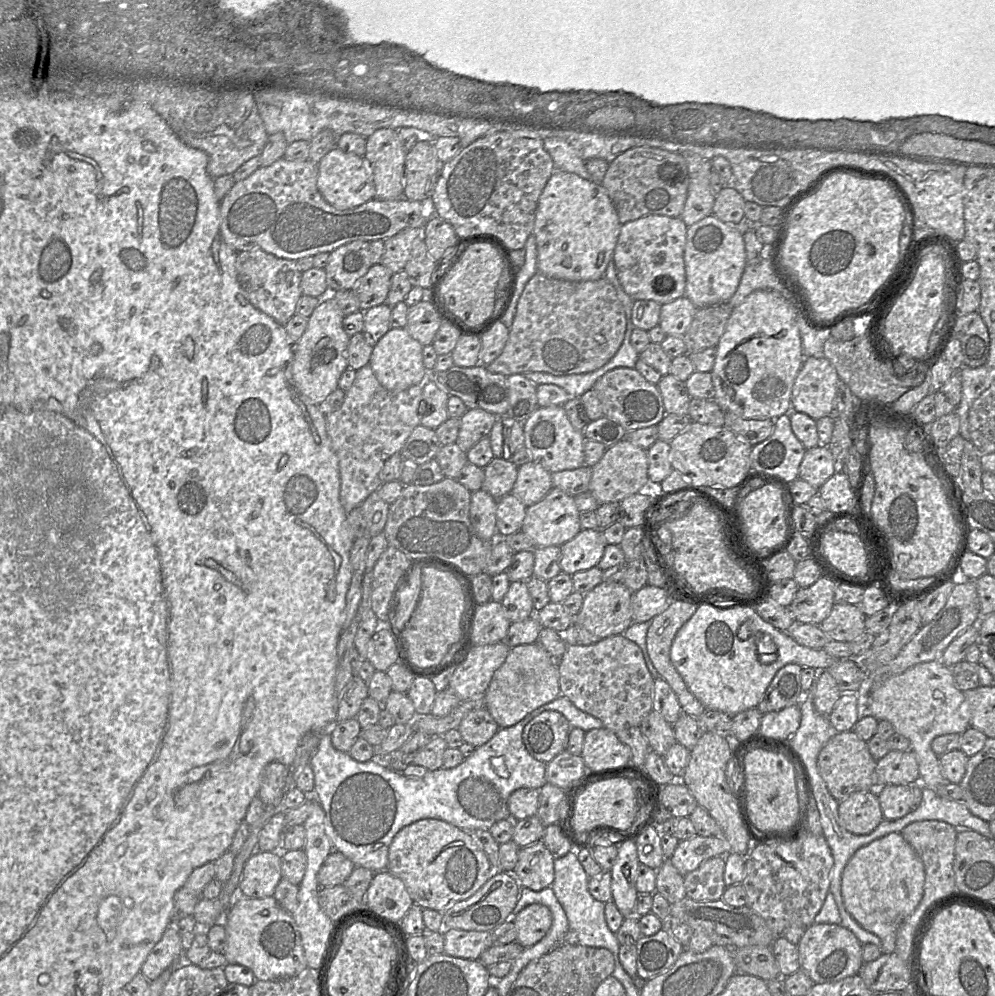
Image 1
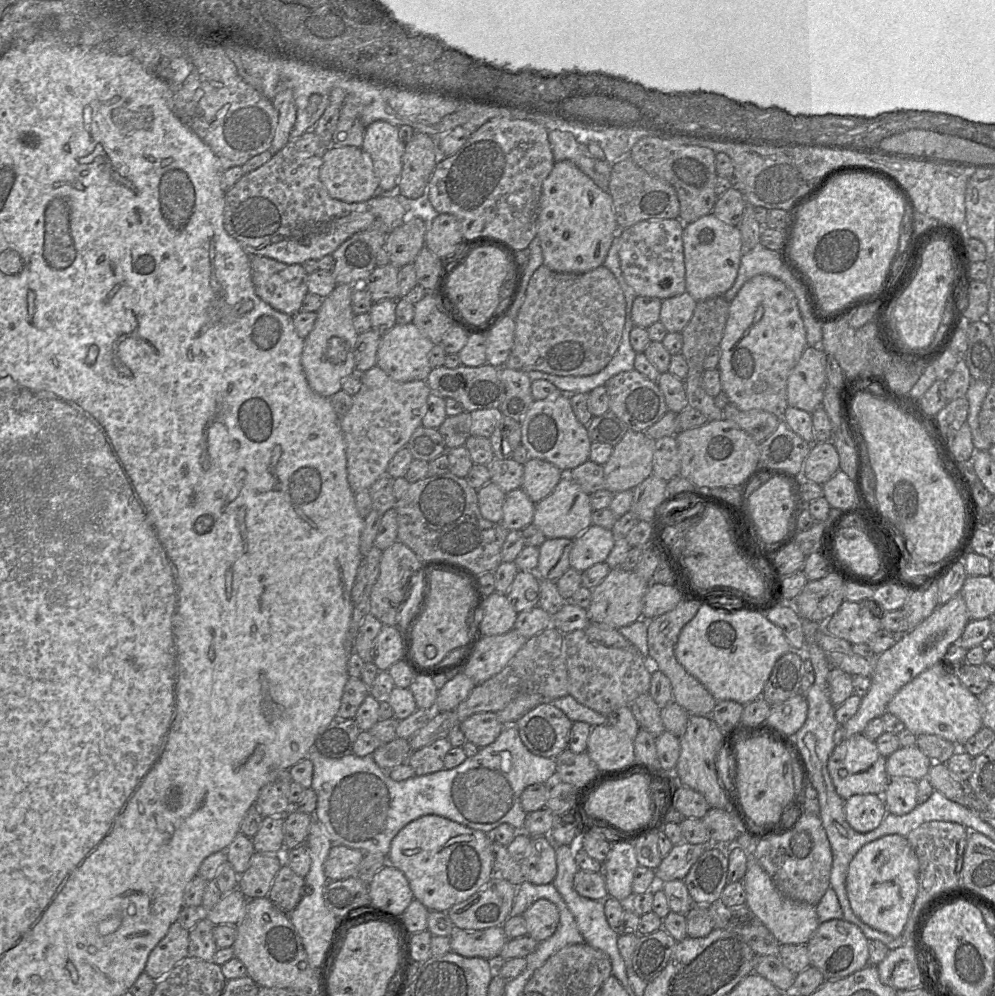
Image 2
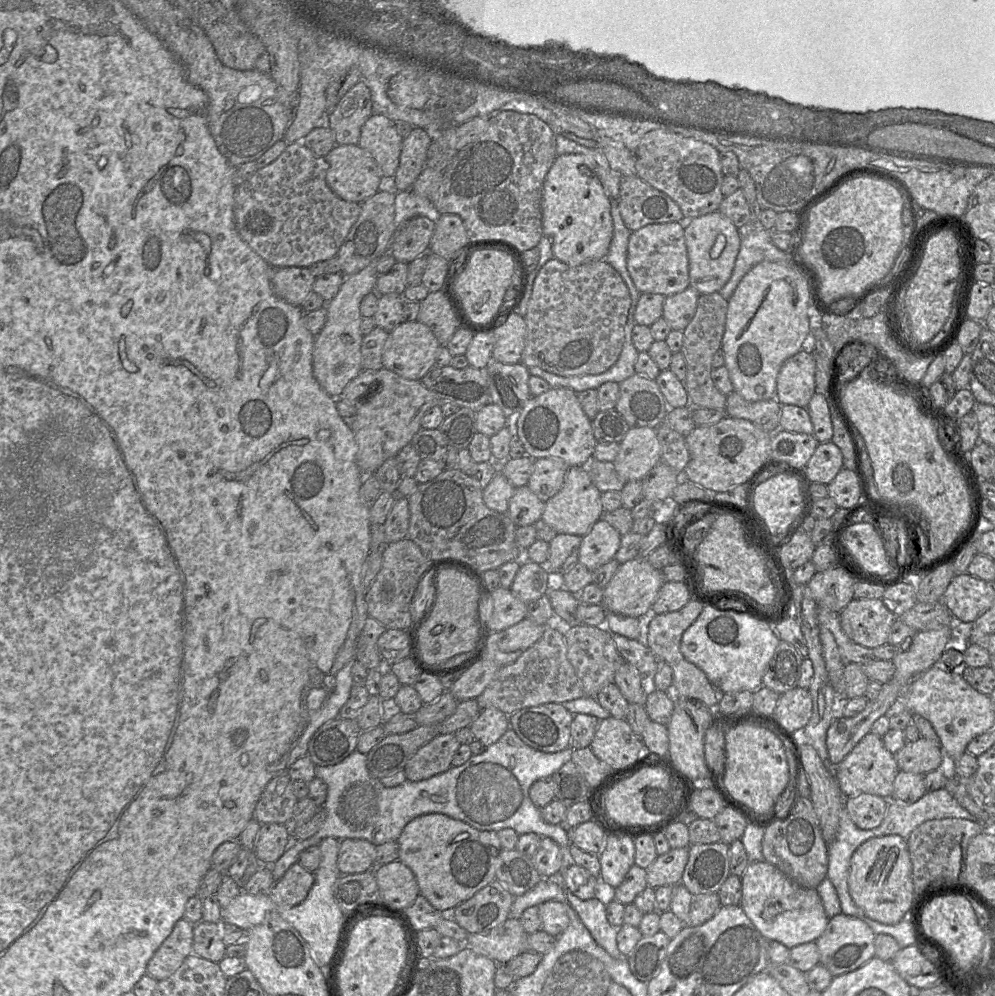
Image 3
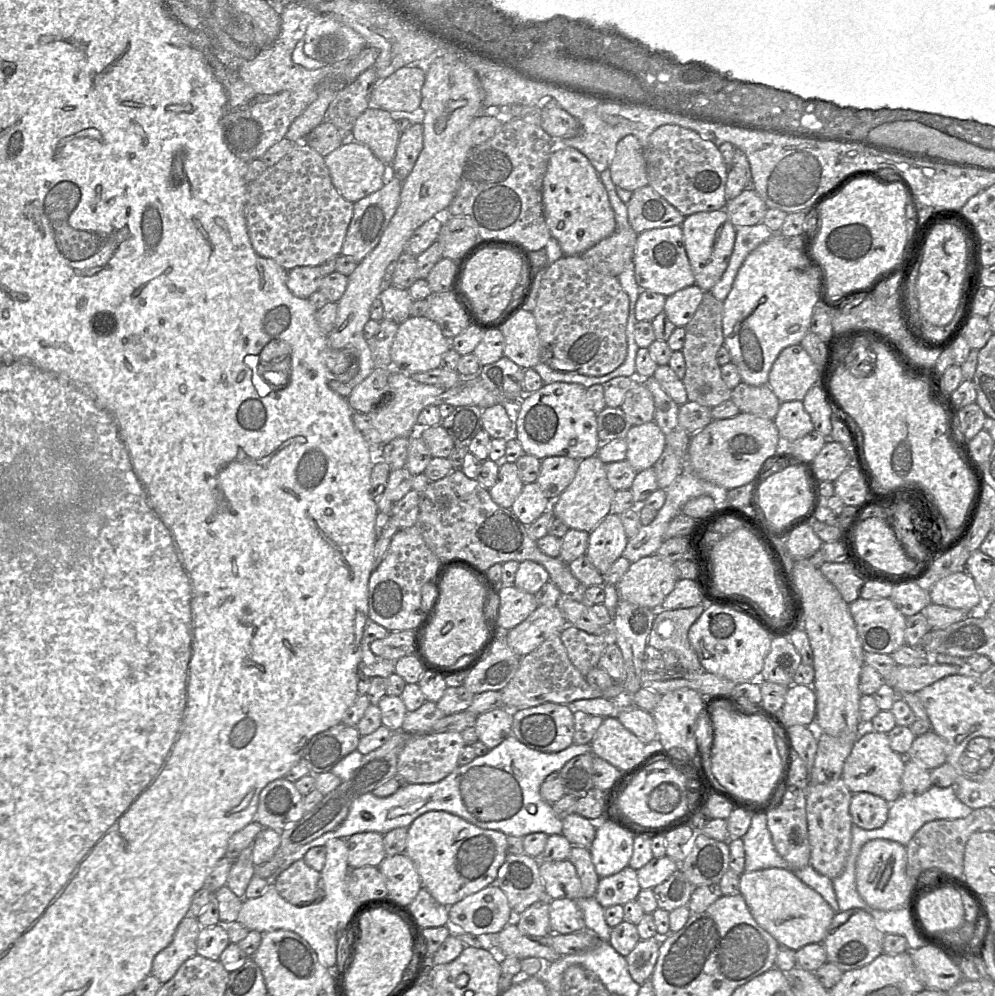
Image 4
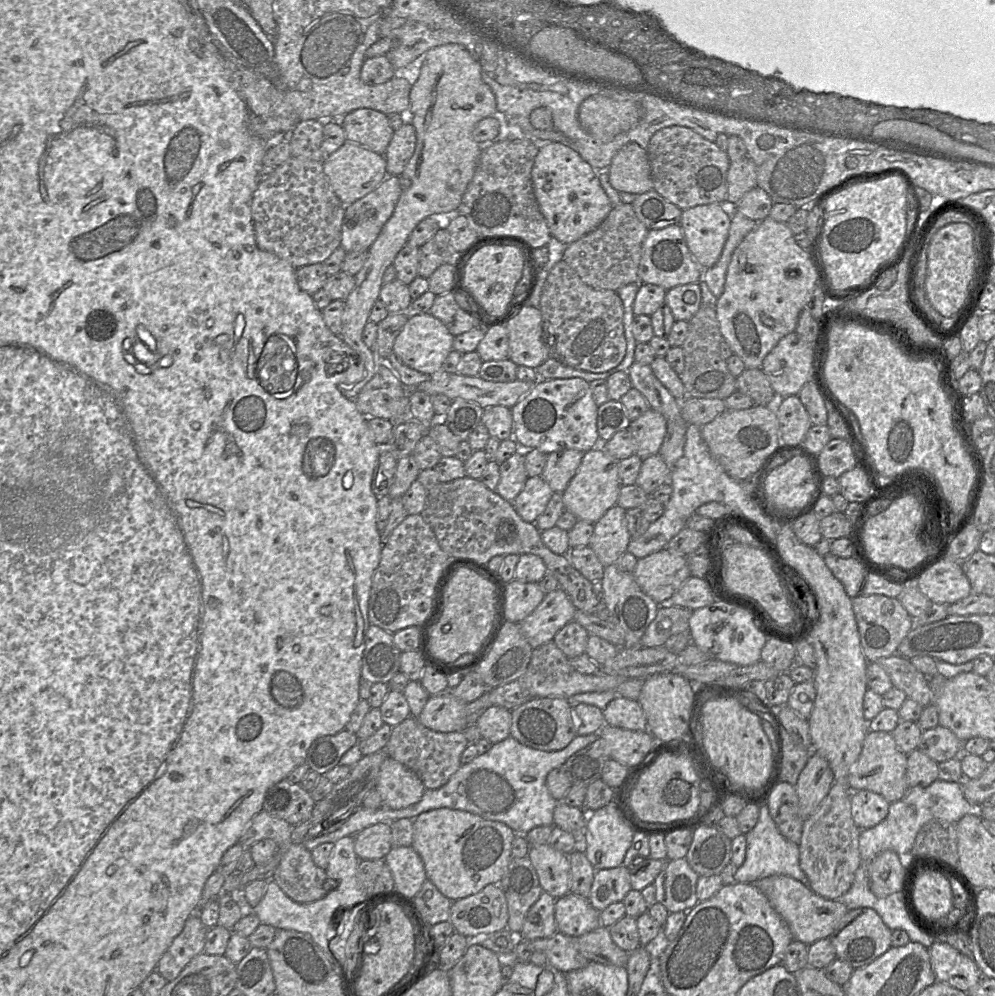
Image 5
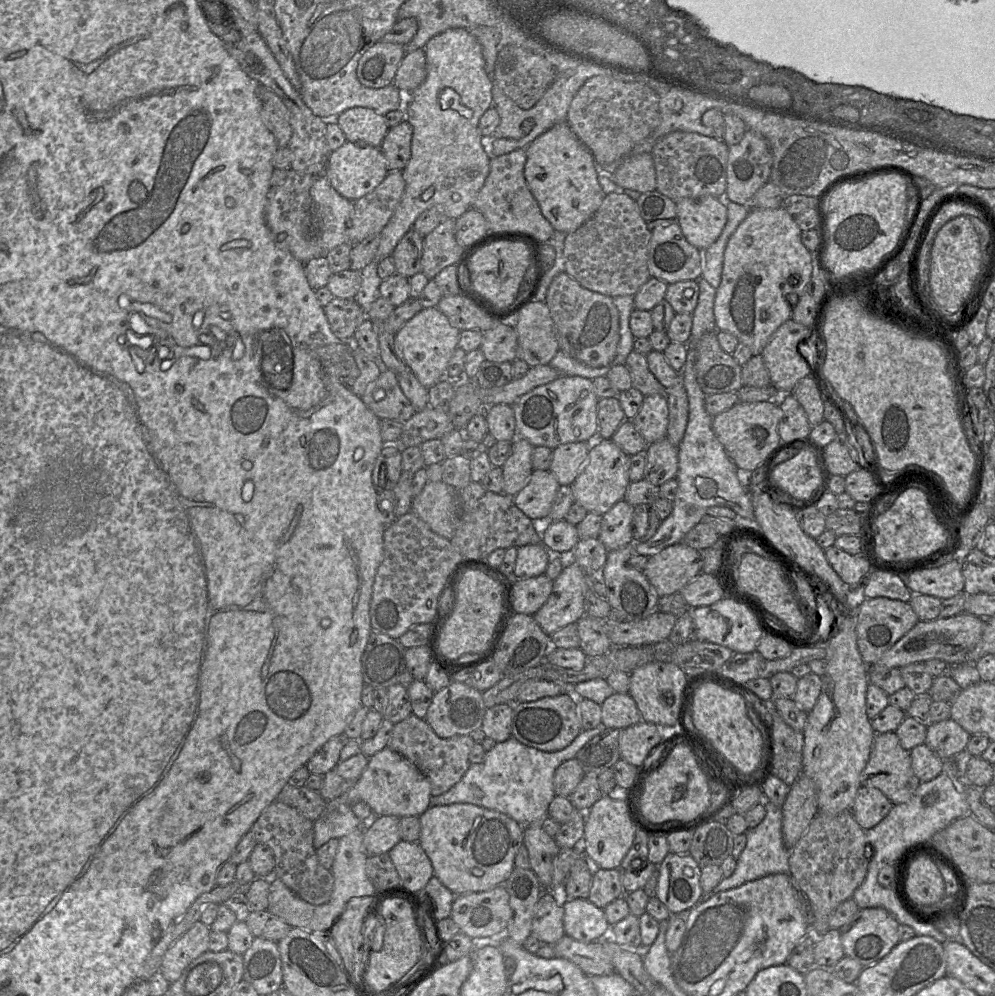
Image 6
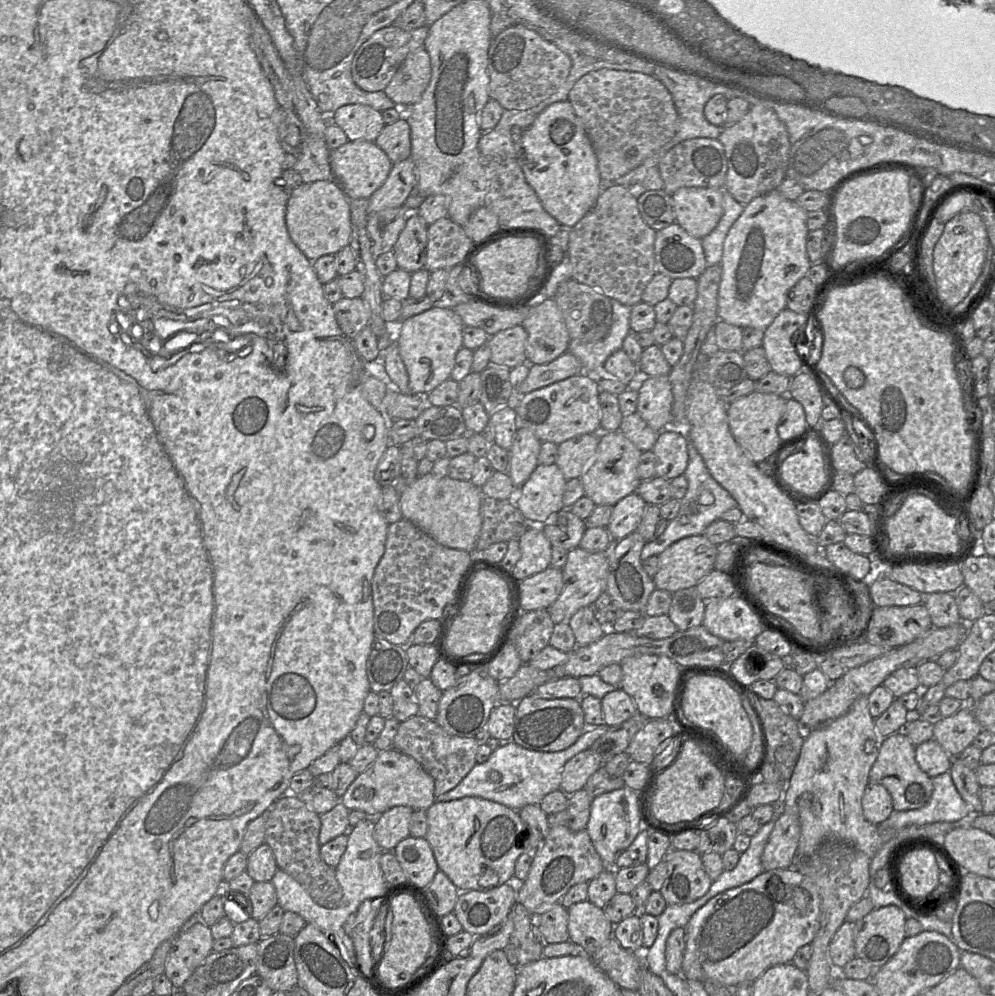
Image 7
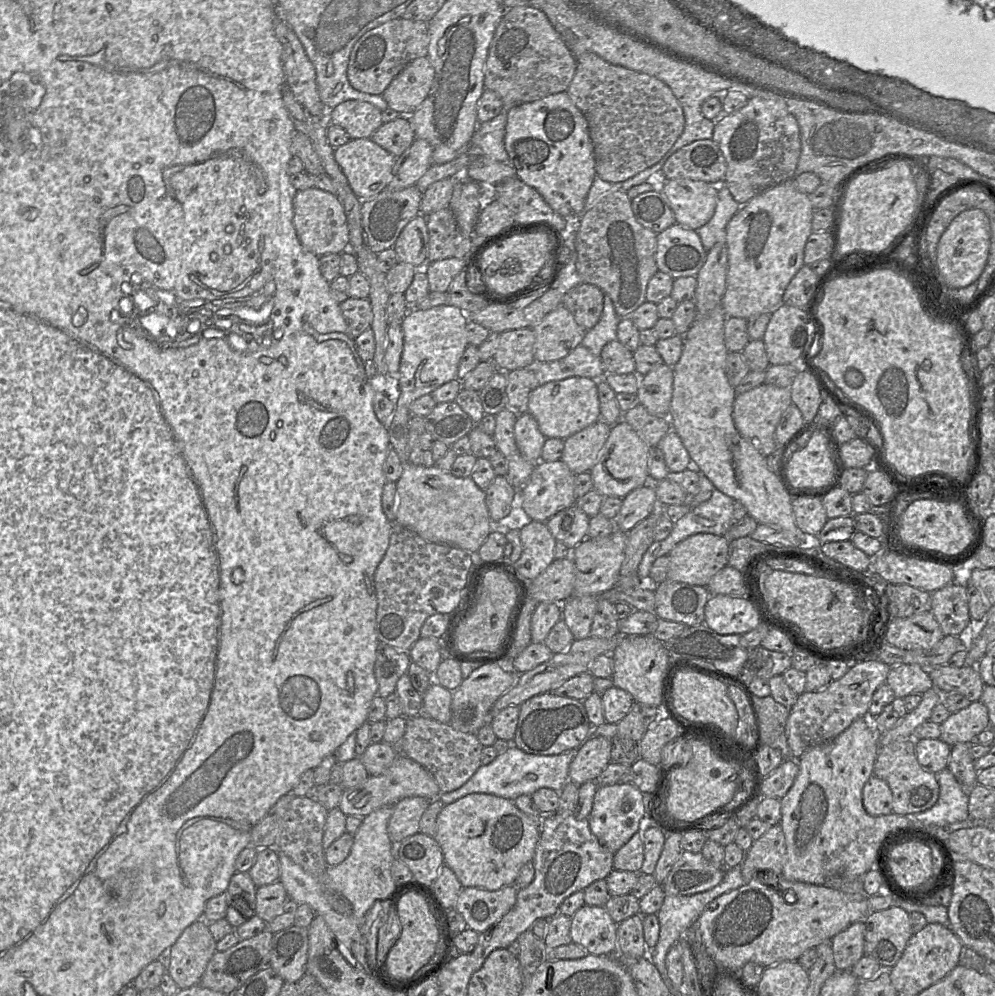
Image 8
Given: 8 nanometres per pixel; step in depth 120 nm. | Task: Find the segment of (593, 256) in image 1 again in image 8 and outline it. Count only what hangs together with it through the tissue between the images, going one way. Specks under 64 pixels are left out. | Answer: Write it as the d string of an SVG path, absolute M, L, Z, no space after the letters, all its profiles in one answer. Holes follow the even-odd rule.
M566 91L508 108L504 145L509 161L520 180L533 187L562 217L575 220L581 216L596 176L595 153L588 131L588 122Z

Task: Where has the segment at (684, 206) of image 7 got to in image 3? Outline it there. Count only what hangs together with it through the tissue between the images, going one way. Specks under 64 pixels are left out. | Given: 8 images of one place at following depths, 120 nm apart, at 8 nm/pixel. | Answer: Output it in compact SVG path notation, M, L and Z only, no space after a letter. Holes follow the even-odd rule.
M718 210L696 218L683 217L678 223L684 229L689 262L689 285L700 295L719 292L731 277L742 232Z

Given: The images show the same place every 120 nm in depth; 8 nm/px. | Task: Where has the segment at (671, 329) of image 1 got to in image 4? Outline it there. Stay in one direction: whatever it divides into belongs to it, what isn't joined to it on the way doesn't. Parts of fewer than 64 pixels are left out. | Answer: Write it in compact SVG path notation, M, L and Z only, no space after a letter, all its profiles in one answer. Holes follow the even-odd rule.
M693 284L666 297L663 311L676 327L685 327L702 301L704 291Z

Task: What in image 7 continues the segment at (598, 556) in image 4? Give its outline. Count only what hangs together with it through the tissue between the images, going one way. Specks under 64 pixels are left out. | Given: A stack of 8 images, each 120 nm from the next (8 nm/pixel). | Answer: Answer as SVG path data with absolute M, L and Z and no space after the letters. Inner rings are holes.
M636 492L619 500L612 510L606 527L614 541L618 541L636 531L646 506L646 502Z

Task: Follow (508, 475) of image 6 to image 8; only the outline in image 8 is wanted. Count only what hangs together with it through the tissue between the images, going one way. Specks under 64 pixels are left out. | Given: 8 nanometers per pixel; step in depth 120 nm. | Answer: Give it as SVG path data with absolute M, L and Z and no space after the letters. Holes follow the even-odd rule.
M526 410L517 412L515 440L523 457L532 463L541 461L541 451L546 437L535 418Z

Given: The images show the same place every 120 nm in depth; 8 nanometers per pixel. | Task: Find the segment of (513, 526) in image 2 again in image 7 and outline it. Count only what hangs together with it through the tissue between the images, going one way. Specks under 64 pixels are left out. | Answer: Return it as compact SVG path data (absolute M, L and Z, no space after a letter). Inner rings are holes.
M555 463L550 465L539 464L532 472L530 477L523 483L523 485L516 489L514 504L521 511L529 524L543 526L562 509L569 509L564 508L563 505L563 494L566 482L567 479L564 477L562 471Z

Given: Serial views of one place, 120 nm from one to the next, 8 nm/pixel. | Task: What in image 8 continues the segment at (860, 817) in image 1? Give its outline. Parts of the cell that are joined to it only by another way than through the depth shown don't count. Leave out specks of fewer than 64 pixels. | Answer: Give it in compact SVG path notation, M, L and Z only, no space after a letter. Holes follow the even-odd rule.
M872 775L862 791L863 806L871 816L893 813L893 795L886 781Z

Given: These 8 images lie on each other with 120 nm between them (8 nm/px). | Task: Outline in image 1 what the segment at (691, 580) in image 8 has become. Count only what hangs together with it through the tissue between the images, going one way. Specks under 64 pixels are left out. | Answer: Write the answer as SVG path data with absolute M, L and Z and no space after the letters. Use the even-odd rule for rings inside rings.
M601 582L584 594L575 623L601 639L623 634L632 624L633 593L621 582Z

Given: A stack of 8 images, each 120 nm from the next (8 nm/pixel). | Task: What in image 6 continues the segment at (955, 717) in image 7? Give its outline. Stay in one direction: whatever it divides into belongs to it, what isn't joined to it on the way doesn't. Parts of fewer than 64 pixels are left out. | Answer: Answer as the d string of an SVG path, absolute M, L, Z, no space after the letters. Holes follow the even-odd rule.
M949 718L928 724L925 744L943 760L966 750L971 735Z

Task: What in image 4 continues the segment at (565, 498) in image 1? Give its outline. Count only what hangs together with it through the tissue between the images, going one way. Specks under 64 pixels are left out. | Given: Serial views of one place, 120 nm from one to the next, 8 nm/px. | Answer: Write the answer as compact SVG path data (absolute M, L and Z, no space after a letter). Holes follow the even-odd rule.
M597 455L579 460L576 474L566 489L551 501L552 514L569 528L590 533L609 513L615 489L606 475L606 464Z

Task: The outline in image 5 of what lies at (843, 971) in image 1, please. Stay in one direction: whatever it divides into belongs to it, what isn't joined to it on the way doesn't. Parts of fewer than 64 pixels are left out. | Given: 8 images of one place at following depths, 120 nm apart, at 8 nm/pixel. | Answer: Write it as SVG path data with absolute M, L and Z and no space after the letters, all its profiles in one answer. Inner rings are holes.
M871 908L849 910L831 935L837 958L846 961L854 969L864 967L884 954L891 947L892 930Z

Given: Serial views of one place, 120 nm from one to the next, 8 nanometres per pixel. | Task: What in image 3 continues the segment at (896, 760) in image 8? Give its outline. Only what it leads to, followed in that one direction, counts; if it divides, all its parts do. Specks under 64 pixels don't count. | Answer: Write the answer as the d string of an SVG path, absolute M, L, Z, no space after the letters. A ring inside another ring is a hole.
M872 732L866 734L851 752L833 767L839 787L846 797L867 793L889 799L892 797L893 783L898 771L894 755L885 747L882 737Z

